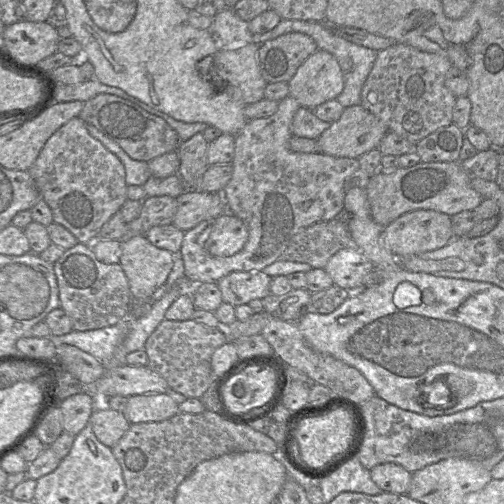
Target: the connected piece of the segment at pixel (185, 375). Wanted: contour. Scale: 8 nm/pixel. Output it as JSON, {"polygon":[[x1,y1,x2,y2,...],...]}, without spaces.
{"polygon":[[164,319,145,343,148,365,161,375,169,387,187,398,199,398,213,383,211,357,213,352,229,341,226,329,222,326,209,327,192,319,173,321]]}

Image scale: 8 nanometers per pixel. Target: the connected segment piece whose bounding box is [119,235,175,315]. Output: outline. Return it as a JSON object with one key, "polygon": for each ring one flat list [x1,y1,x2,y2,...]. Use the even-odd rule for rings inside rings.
{"polygon":[[143,235,133,236,121,242,122,254,119,263,129,282,133,299,133,315,137,314,137,308,150,303,153,298,162,291,168,277,175,265,175,255,166,249,154,246]]}

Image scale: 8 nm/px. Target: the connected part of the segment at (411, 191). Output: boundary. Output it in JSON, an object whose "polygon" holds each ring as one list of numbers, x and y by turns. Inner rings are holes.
{"polygon":[[420,162,409,168,398,168,393,173,379,172,364,180,373,220,382,228,401,215,414,210,434,210,453,216,462,211,475,210,483,201,482,196,473,189,471,177,455,162]]}

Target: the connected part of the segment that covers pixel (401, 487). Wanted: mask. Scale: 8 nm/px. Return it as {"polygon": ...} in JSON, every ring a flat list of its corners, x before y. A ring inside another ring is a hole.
{"polygon":[[383,463,370,470,371,479,383,491,393,494,407,494,412,473,396,463]]}

